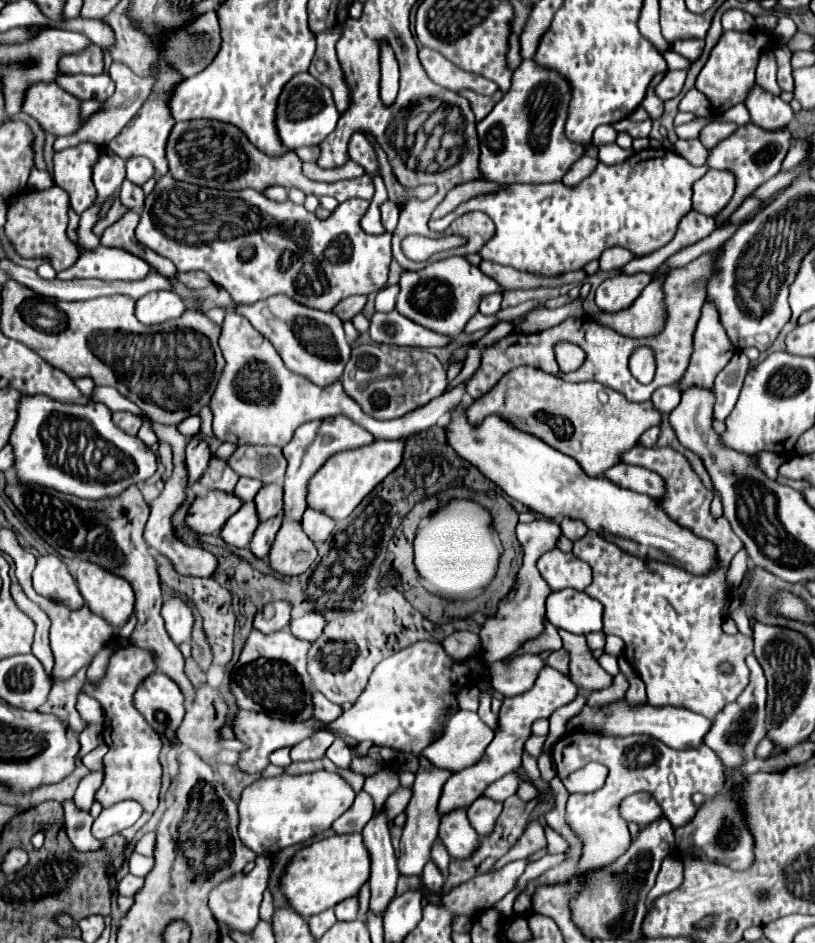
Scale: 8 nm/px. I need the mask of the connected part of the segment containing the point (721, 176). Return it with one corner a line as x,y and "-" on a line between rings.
708,169
708,173
698,179
692,187
692,205
696,211
714,217
728,205
736,187
736,177
720,169

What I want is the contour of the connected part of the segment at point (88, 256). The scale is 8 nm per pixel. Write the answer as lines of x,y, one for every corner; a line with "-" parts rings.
98,245
92,251
82,251
76,265
66,271
60,271
56,277
62,281
68,279
104,279
104,281
138,281
144,279
152,267
140,257
116,249

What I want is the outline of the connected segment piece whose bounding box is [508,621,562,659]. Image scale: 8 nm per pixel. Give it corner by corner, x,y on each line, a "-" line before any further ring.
544,621
544,631
536,637
536,639
530,639
530,641
524,641
524,645
520,645
520,649
516,653
512,653
508,659
512,657
518,657
518,655
540,655
544,651
556,651
562,647
562,639
558,635
558,629

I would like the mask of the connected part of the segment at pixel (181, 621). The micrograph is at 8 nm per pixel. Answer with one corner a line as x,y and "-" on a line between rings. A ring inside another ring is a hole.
168,597
162,605
162,617
166,621
166,631
176,645
188,643
192,633
192,607
182,597

